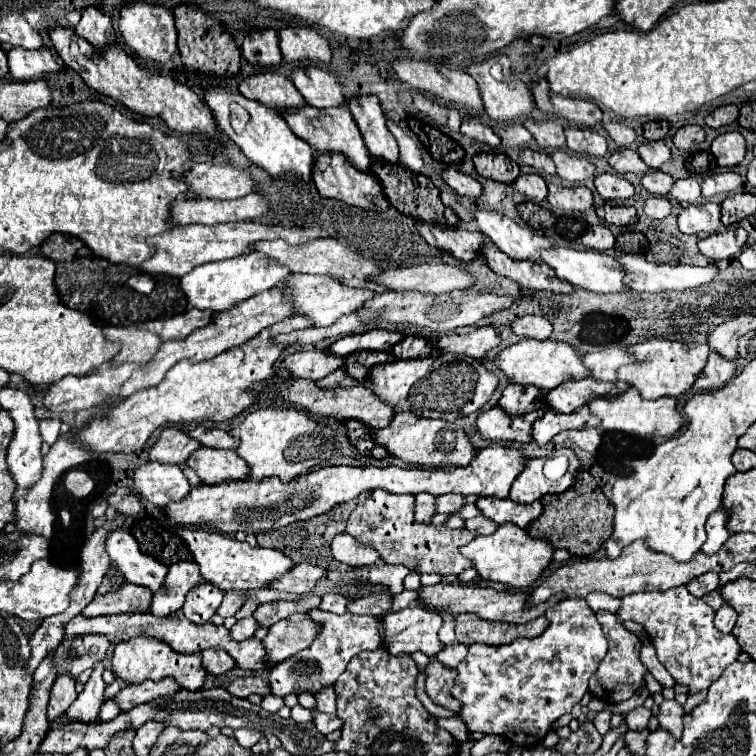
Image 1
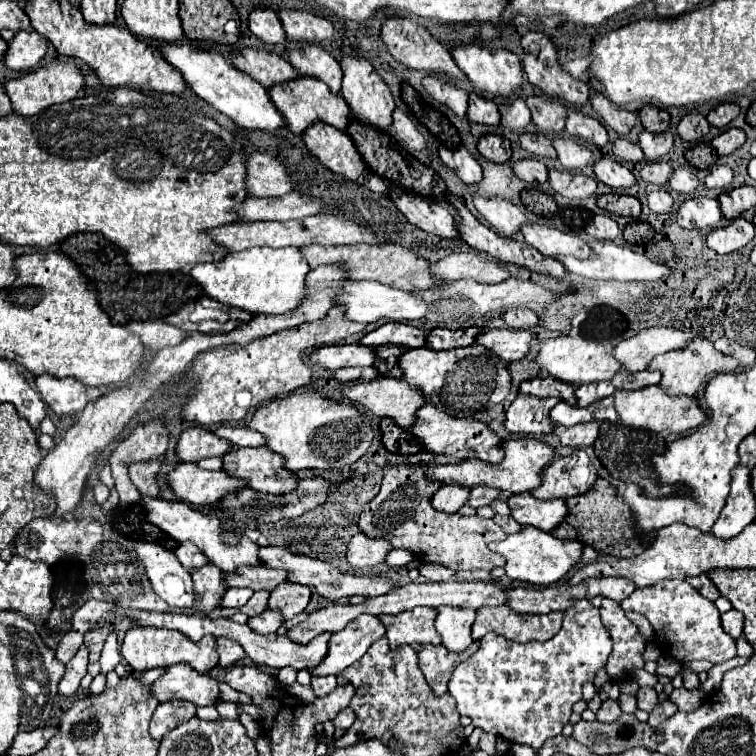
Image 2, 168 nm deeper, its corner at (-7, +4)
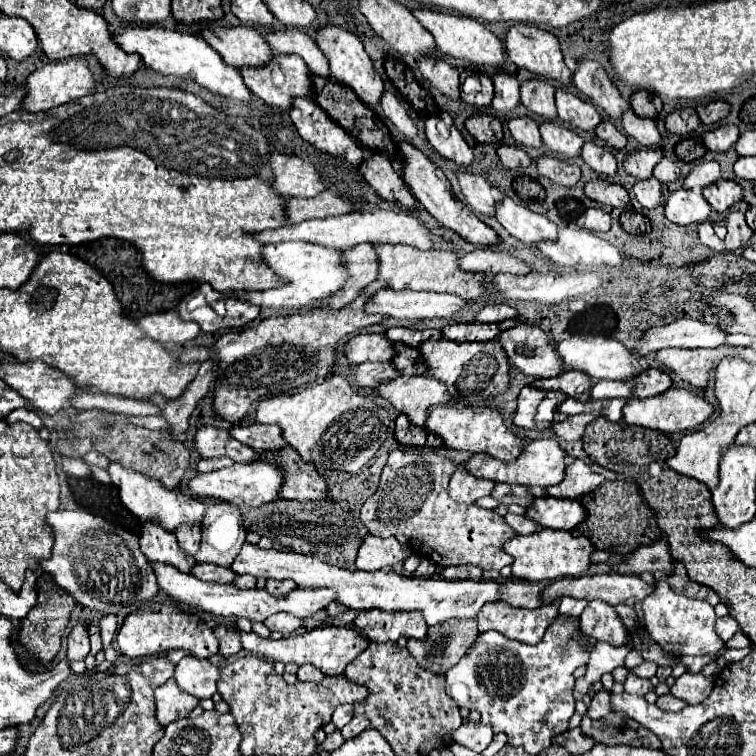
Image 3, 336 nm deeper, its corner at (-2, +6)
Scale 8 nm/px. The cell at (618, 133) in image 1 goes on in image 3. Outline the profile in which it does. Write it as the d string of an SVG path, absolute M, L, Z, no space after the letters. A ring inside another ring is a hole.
M580 60L572 80L576 88L600 110L608 114L610 120L618 120L620 114L628 108L628 102L622 100L616 84L608 78L606 70L594 60Z

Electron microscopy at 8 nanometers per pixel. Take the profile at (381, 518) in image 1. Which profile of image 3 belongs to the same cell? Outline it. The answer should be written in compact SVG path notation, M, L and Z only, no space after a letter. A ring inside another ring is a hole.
M394 450L382 470L380 488L370 496L360 512L362 524L372 536L390 538L404 534L412 550L438 566L470 564L482 570L500 570L514 562L502 546L516 536L496 510L478 508L476 504L460 504L448 496L448 482L456 470L456 462L438 452Z

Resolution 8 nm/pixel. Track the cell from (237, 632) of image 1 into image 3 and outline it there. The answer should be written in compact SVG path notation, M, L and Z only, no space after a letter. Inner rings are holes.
M280 612L280 614L274 614L274 616L266 618L264 624L266 624L272 632L282 632L284 636L294 634L294 632L298 632L298 630L304 626L300 618L296 618L296 616L292 616L292 614L286 614L286 612Z

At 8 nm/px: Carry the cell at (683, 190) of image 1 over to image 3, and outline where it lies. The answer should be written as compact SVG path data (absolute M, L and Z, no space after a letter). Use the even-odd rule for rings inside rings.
M662 158L654 168L654 176L662 184L668 184L668 182L674 182L676 178L680 178L680 168L674 162L670 162L668 158Z

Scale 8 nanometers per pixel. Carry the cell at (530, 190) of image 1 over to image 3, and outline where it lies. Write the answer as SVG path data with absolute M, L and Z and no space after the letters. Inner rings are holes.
M500 146L496 152L498 152L498 158L500 158L502 166L510 168L510 170L526 168L532 162L530 156L522 148L518 148L518 146Z

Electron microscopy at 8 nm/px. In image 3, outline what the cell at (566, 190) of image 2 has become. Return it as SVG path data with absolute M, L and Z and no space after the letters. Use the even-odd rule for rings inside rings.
M540 156L536 160L536 166L538 166L538 172L542 176L550 178L556 184L568 186L568 188L578 184L578 180L580 180L578 164L572 164L572 162L566 162L566 160L558 160L558 158L552 158L552 156Z

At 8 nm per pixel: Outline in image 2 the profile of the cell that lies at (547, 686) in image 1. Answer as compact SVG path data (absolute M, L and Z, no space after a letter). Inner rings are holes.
M577 600L563 614L561 630L547 642L533 640L527 644L515 644L495 632L485 634L479 640L479 650L461 662L449 680L449 694L457 700L457 712L469 716L473 726L481 730L515 744L527 744L533 750L539 750L547 738L561 734L563 726L569 722L571 706L581 700L583 684L595 680L595 674L605 666L613 646L609 632L601 624L599 608L595 608L591 600Z

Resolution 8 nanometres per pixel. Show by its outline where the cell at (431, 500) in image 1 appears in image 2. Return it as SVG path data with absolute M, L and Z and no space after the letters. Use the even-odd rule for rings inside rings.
M441 486L433 498L431 498L431 504L435 510L441 510L441 512L457 512L465 500L467 500L467 494L469 490L467 488L461 488L461 486Z

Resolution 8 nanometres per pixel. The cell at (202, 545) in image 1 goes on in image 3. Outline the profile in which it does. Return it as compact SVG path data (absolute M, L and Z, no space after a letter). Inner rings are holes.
M110 462L108 474L120 492L122 504L138 518L158 518L166 530L176 530L180 524L200 524L202 522L206 506L198 498L194 498L190 494L182 494L180 490L168 490L160 480L144 476L132 468L126 468L120 462Z

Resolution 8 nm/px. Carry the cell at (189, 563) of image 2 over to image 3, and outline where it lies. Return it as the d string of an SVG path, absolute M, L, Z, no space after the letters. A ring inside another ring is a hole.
M182 524L176 528L176 536L180 542L180 548L186 554L194 554L200 544L200 528L198 524Z

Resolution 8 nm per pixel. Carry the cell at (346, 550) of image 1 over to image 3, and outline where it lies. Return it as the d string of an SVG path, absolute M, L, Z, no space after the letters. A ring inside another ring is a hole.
M366 536L366 540L362 542L362 546L358 550L356 568L374 572L374 570L382 570L386 566L398 566L410 554L412 554L412 550L408 546L404 548L394 536L386 538L386 540L382 540L378 536Z

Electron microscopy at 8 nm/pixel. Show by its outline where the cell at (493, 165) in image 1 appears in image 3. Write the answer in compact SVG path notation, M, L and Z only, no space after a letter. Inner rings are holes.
M472 114L466 120L466 130L482 144L502 142L502 122L490 114Z

